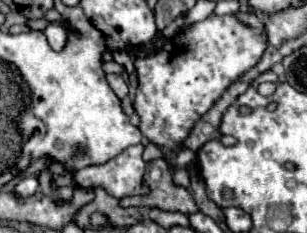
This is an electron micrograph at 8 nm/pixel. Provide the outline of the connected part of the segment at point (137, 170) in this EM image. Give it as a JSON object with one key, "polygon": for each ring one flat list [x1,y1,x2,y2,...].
{"polygon":[[142,145,128,147,108,163,80,169,76,173,76,183,88,189,94,189,96,185,100,185,116,199,138,195,138,193,144,195,148,193,148,189,142,185,144,167,146,163,142,159]]}

